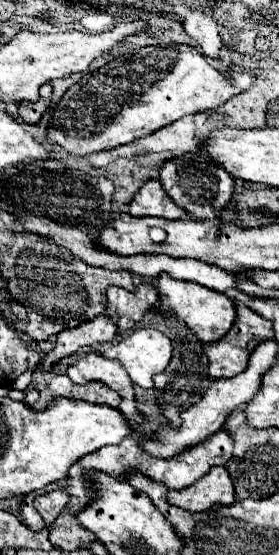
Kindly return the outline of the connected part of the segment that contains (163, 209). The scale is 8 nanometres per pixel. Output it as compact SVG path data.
M147 181L135 193L131 201L129 215L133 217L163 217L163 219L185 219L189 217L181 207L177 207L169 195L165 195L159 181Z

